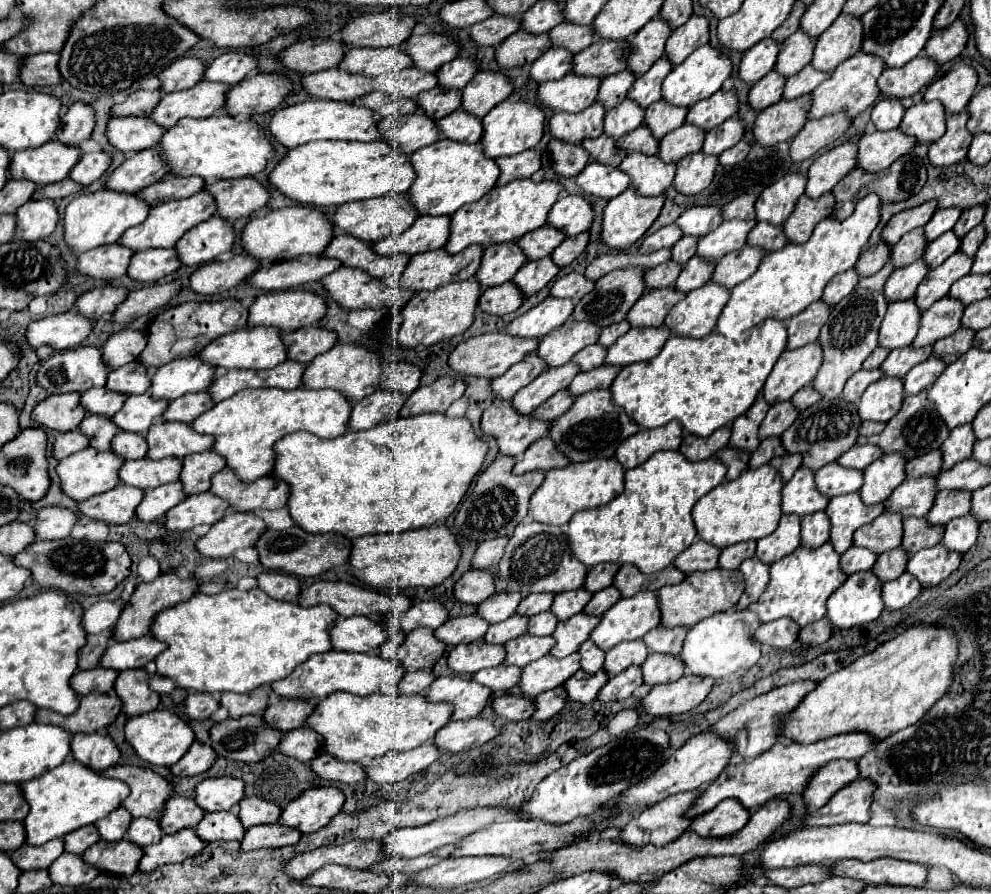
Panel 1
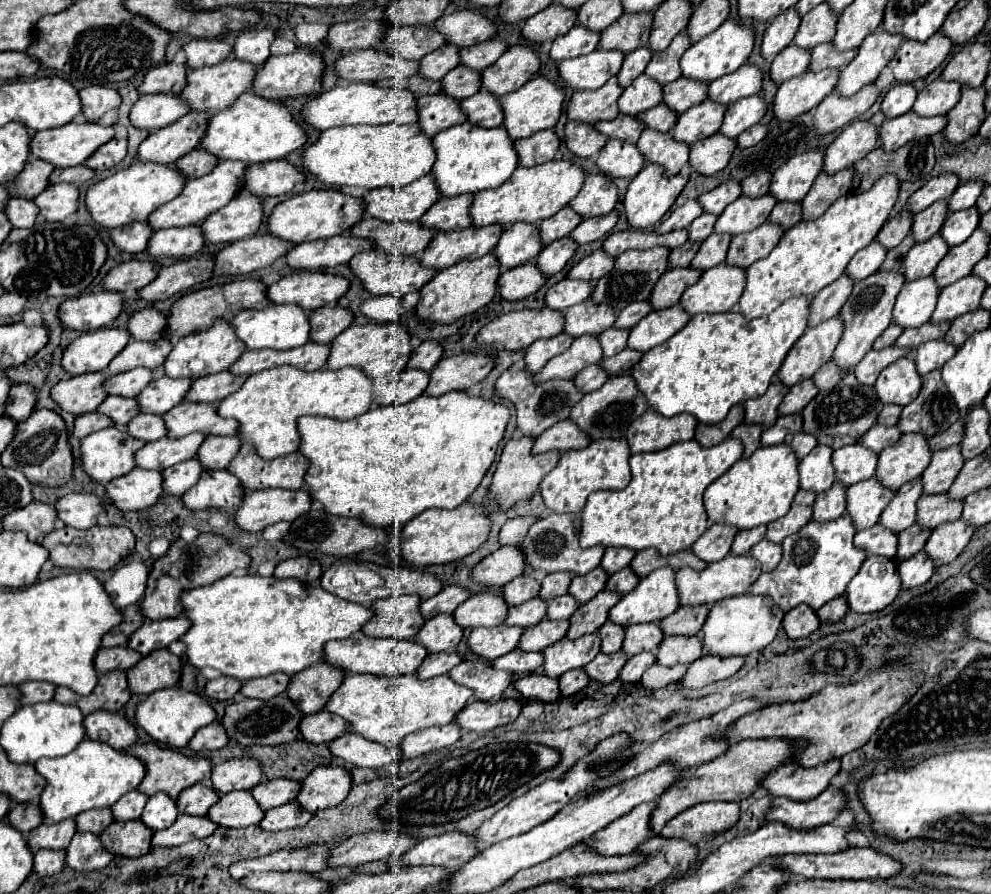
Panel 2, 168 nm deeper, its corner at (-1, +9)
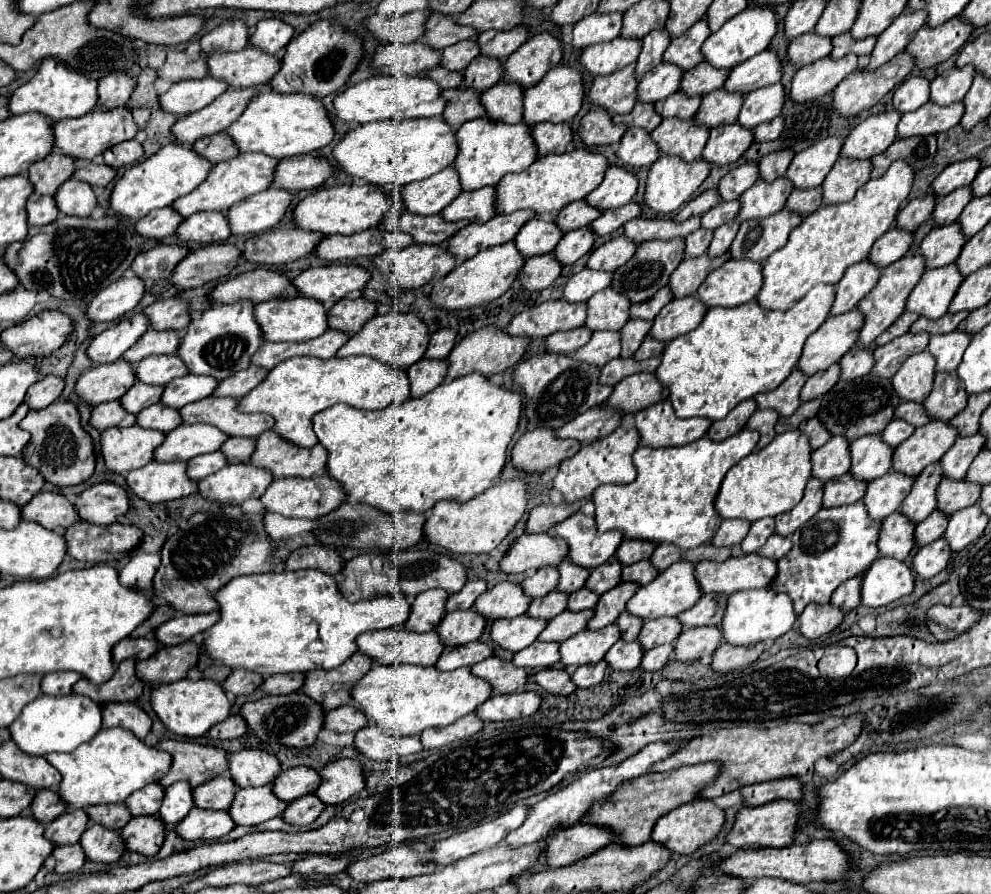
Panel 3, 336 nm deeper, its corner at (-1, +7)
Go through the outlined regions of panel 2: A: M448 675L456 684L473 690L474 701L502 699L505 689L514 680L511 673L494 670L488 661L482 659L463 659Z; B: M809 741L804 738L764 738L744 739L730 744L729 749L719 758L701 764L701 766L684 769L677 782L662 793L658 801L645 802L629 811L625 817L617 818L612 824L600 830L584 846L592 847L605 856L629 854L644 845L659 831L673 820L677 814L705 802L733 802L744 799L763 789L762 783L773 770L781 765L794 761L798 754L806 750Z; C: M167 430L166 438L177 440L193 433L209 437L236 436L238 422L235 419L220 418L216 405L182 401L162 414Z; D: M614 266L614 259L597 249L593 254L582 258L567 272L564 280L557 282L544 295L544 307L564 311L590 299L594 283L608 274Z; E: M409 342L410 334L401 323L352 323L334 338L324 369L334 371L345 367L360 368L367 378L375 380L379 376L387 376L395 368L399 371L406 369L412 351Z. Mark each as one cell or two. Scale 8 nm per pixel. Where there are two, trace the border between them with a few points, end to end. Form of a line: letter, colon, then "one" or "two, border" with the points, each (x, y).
A: one
B: two, border (658, 801), (649, 819), (650, 827), (657, 833)
C: one
D: two, border (566, 278), (591, 281), (593, 283)
E: one

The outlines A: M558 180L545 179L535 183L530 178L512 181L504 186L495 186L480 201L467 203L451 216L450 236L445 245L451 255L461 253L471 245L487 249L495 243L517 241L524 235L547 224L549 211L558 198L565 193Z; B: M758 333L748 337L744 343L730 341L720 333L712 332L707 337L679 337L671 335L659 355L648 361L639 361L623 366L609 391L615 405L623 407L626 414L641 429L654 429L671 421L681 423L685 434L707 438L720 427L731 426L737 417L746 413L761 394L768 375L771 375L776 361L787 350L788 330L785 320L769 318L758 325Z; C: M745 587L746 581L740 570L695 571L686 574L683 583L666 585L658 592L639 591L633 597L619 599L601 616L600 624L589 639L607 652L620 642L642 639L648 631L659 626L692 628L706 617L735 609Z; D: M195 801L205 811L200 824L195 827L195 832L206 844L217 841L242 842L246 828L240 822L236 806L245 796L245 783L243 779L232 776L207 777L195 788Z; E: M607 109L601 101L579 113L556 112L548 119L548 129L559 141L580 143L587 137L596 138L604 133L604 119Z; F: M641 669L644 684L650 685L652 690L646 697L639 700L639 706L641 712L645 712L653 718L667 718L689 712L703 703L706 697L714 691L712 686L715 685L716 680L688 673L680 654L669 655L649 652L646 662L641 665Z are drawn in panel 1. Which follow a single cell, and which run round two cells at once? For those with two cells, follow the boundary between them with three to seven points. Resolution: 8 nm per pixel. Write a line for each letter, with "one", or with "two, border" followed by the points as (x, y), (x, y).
A: one
B: one
C: two, border (657, 592), (659, 609), (661, 625)
D: two, border (235, 808), (220, 810), (205, 812)
E: one
F: two, border (687, 673), (684, 673), (672, 682), (651, 686)

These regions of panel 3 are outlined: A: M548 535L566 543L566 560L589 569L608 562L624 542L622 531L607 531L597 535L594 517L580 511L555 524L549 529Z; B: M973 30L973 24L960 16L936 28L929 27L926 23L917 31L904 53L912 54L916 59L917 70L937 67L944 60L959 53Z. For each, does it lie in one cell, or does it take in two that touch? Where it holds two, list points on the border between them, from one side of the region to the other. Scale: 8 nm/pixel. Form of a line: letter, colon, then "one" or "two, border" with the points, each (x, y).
A: one
B: one

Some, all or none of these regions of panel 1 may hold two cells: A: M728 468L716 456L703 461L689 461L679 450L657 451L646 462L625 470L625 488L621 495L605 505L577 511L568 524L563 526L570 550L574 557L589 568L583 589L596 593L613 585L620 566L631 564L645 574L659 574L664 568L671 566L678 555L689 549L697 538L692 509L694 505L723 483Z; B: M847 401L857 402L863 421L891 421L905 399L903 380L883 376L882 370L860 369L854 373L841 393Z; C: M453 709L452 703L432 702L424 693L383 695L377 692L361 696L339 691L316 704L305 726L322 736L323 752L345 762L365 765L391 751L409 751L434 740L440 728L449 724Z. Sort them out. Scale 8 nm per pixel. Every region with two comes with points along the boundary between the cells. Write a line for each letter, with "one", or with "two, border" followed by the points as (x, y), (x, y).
A: two, border (621, 565), (617, 562), (606, 561), (589, 568)
B: two, border (882, 376), (863, 391), (858, 402)
C: one

